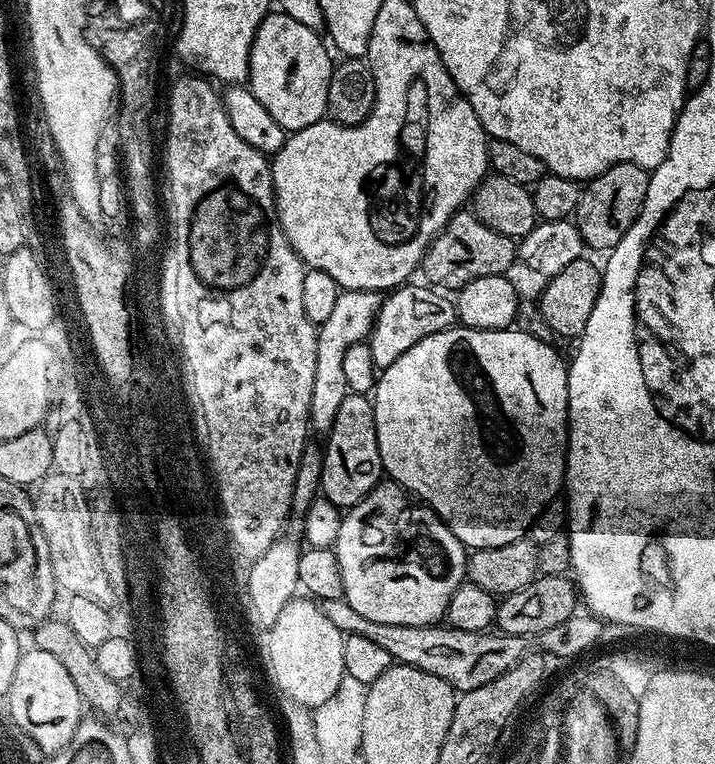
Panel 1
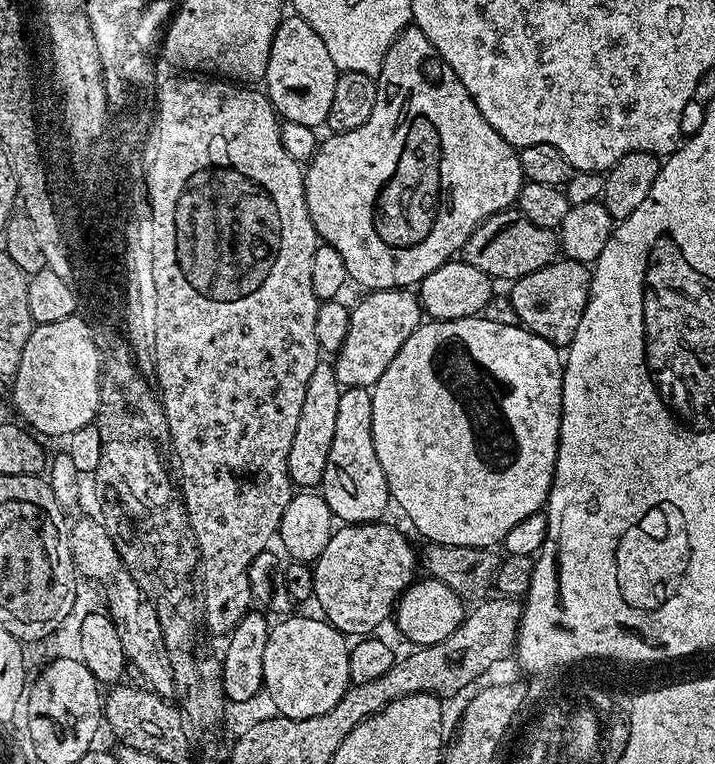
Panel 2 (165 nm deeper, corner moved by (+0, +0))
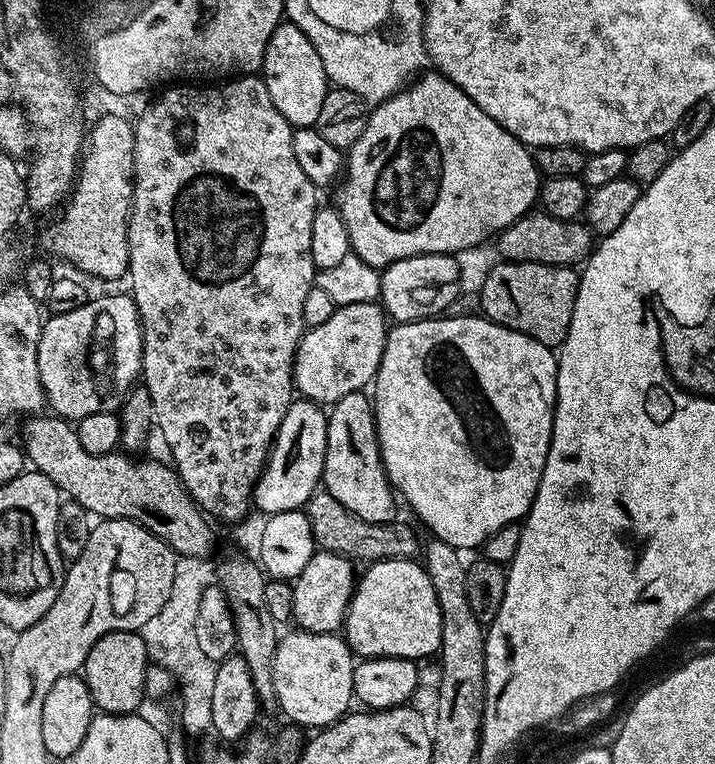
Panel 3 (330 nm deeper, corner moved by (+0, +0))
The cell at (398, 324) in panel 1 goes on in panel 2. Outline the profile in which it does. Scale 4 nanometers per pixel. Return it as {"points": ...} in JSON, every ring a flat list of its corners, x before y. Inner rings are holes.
{"points":[[381,288,367,293,365,298,357,299,351,309,350,326,339,352,334,356,334,367,338,382,344,388,366,388,386,374,386,366,394,362,398,350,418,330,422,323,420,297,415,291,403,288]]}

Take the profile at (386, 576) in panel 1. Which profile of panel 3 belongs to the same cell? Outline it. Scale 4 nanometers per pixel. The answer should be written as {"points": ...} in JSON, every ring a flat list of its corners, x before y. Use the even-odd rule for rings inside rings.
{"points":[[317,550,306,562,306,570,298,574,292,584,294,594,294,610,292,620,297,629,306,632,339,633,344,626,344,613,348,611,348,604,352,601,352,592,356,588,358,579,354,571,353,561,347,560,333,552]]}

